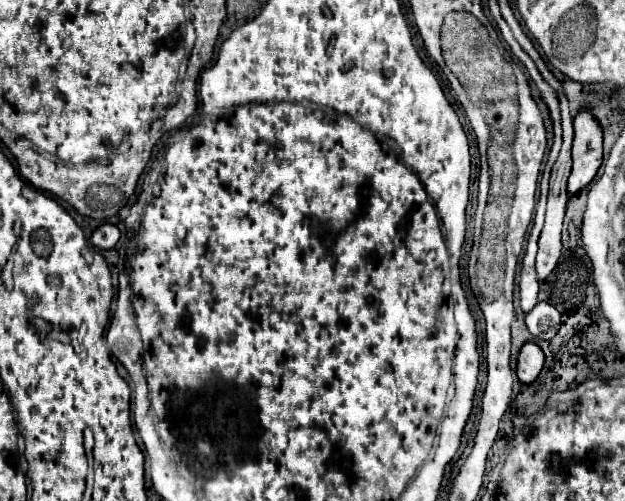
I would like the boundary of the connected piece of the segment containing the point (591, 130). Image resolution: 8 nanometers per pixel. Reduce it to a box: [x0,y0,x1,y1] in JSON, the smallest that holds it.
[568,111,602,197]

